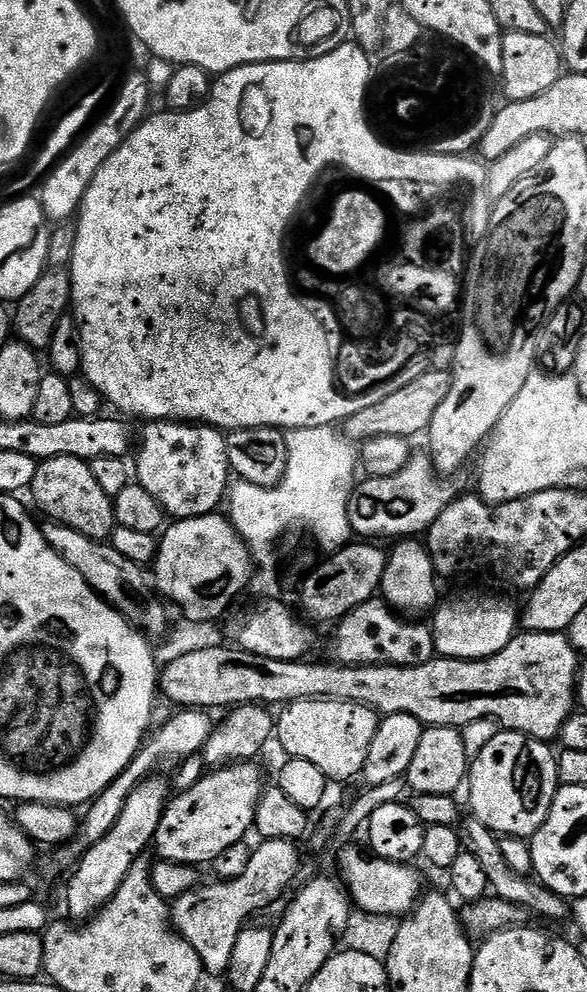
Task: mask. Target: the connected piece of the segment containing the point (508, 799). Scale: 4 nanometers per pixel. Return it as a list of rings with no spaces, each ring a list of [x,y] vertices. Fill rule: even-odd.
[[[502,730],[494,738],[494,742],[490,742],[490,746],[486,746],[486,750],[482,750],[482,754],[478,754],[471,761],[470,775],[466,781],[466,793],[468,792],[468,800],[472,803],[471,815],[478,822],[482,822],[482,826],[496,833],[497,837],[530,838],[540,829],[542,822],[546,822],[560,784],[556,765],[557,753],[548,748],[551,747],[545,741],[536,740],[533,736]]]

